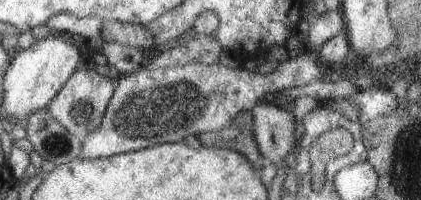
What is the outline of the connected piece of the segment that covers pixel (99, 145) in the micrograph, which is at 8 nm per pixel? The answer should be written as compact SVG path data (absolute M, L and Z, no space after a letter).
M302 48L279 61L270 73L258 74L240 68L232 62L218 64L198 61L154 68L140 67L131 74L120 76L103 111L100 123L80 138L80 158L108 157L144 149L156 143L182 141L188 135L217 132L237 114L250 111L256 101L270 92L280 92L310 83L320 78L314 60L317 54Z

